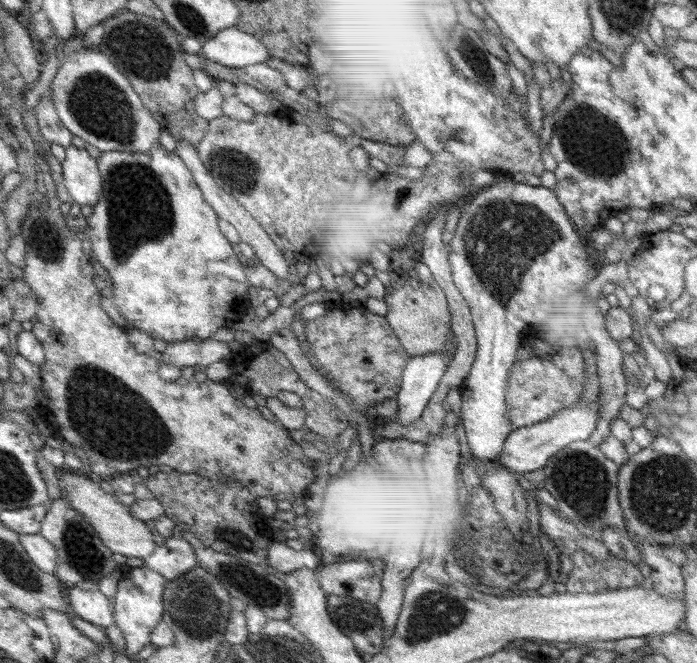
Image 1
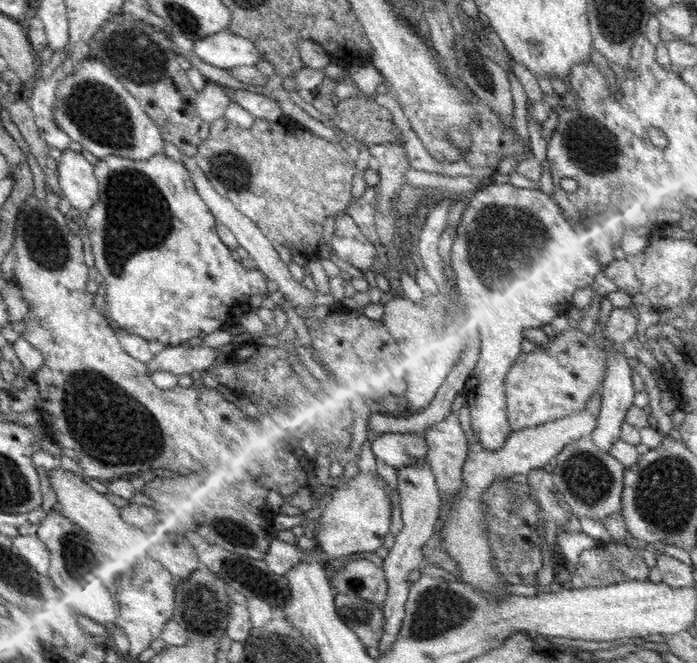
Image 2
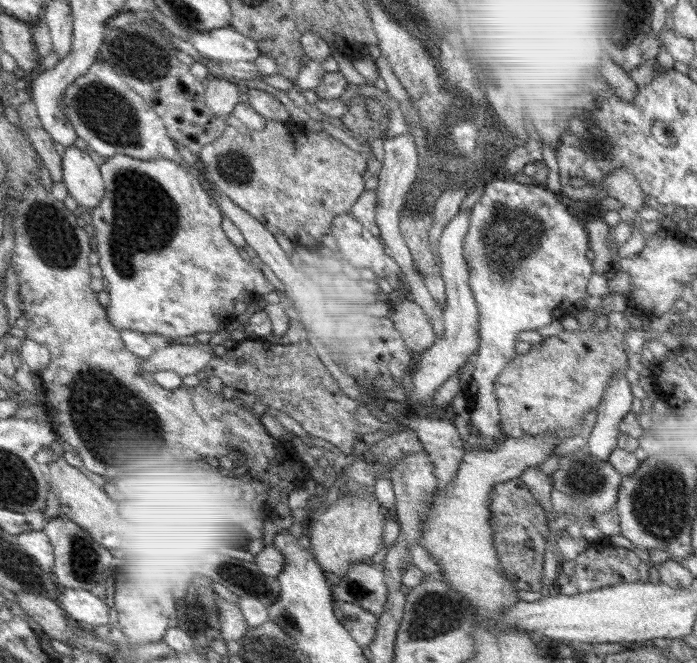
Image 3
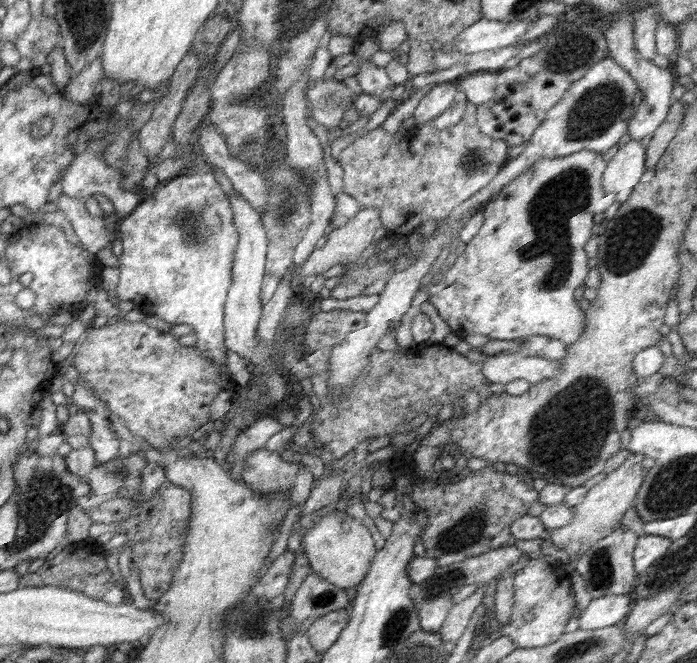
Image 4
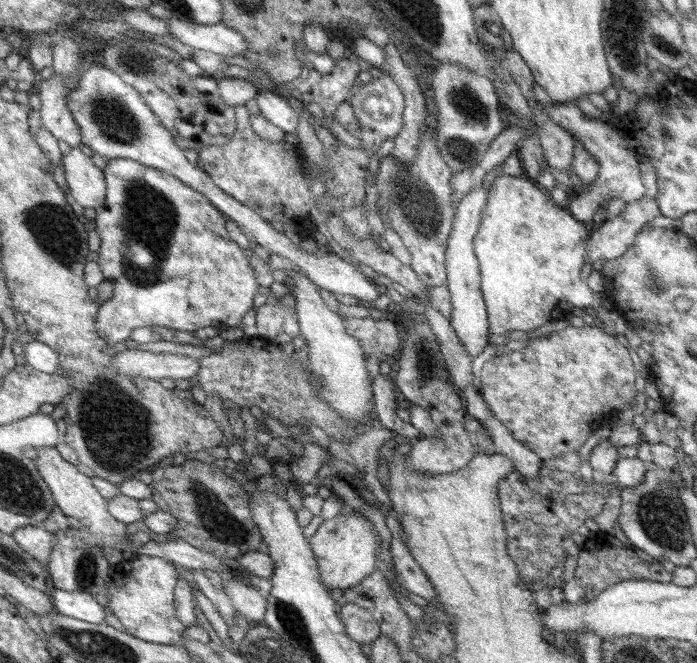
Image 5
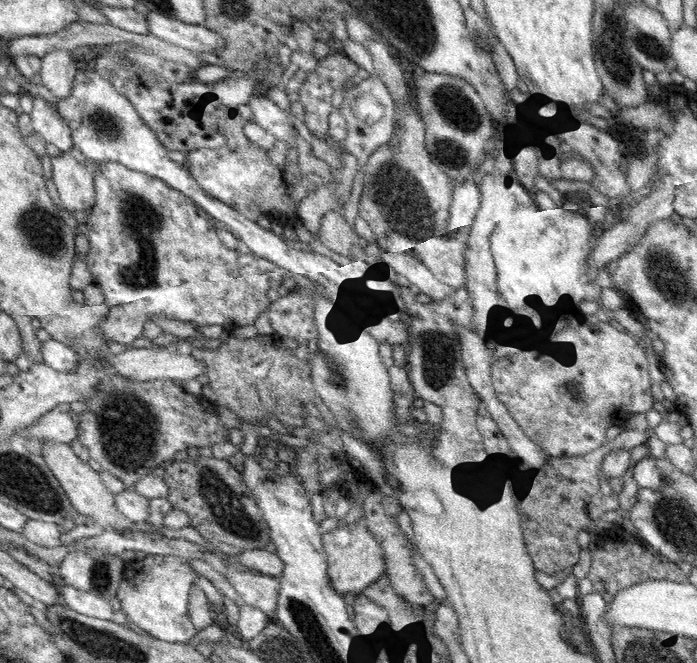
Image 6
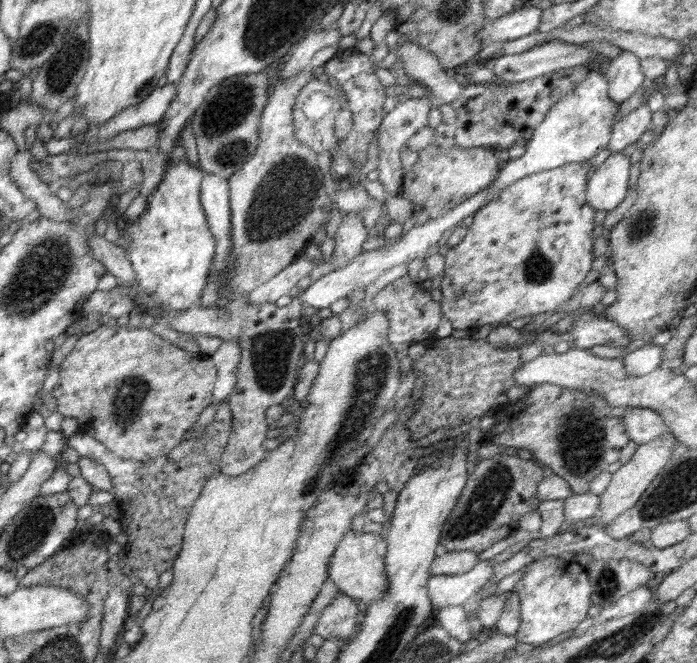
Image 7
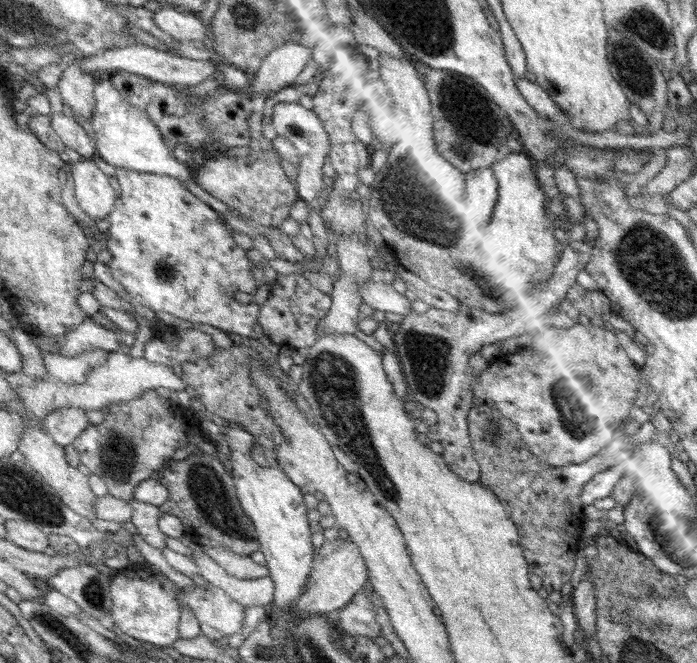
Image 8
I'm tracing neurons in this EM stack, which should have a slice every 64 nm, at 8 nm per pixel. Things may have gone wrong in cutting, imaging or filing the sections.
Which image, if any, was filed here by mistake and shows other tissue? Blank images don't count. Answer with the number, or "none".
none

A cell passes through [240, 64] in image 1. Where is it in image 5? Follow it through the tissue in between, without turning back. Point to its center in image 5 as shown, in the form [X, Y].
[220, 39]

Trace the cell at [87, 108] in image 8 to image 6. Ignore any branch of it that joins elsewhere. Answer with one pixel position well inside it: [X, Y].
[60, 68]

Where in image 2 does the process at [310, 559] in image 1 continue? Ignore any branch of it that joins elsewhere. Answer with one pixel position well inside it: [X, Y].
[282, 557]

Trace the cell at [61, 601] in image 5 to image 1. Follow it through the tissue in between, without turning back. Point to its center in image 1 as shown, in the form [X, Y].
[94, 607]

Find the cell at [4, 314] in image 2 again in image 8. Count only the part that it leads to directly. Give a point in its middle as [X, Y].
[2, 351]

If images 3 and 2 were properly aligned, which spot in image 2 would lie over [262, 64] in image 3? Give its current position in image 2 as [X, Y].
[258, 67]

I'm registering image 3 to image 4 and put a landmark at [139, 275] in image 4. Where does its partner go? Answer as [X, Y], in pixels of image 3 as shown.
[568, 281]

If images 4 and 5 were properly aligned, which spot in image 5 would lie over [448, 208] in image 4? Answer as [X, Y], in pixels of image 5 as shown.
[259, 214]

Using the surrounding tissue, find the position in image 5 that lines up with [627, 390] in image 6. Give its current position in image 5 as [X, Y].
[615, 392]

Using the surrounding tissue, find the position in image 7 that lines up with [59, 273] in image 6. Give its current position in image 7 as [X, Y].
[625, 271]

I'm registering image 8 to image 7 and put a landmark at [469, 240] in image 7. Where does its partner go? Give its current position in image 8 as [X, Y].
[230, 244]

